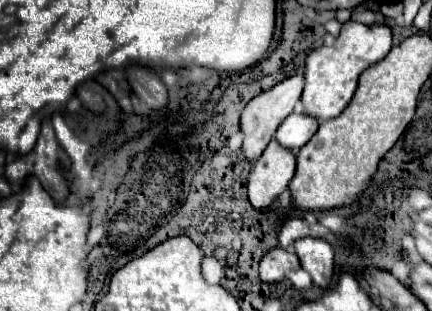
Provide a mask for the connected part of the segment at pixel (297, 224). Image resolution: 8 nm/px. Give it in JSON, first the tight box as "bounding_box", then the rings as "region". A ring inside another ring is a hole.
{"bounding_box":[277,218,329,248],"region":[[[289,218],[285,222],[279,224],[277,228],[277,238],[279,238],[279,244],[283,248],[289,248],[297,238],[303,238],[303,236],[313,236],[313,238],[325,238],[325,234],[329,234],[329,230],[321,224],[315,224],[315,226],[309,226],[305,218]]]}

